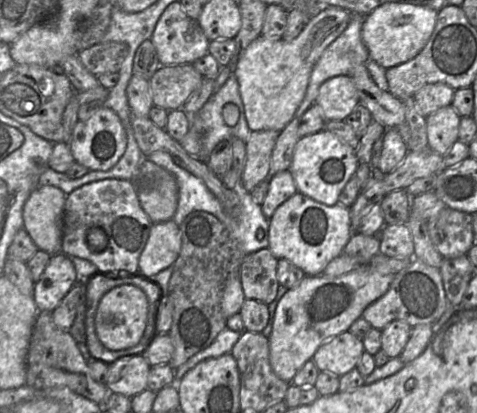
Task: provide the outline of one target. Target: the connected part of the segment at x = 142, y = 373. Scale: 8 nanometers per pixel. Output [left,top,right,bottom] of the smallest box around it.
[106,357,150,397]

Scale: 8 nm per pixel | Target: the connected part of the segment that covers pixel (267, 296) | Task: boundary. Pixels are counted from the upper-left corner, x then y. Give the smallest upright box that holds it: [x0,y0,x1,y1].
[239,248,279,305]

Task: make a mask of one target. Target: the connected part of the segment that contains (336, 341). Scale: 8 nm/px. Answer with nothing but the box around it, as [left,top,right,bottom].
[311,331,364,377]

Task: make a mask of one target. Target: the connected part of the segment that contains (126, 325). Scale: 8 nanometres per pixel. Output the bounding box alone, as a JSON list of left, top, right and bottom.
[96,285,150,350]

